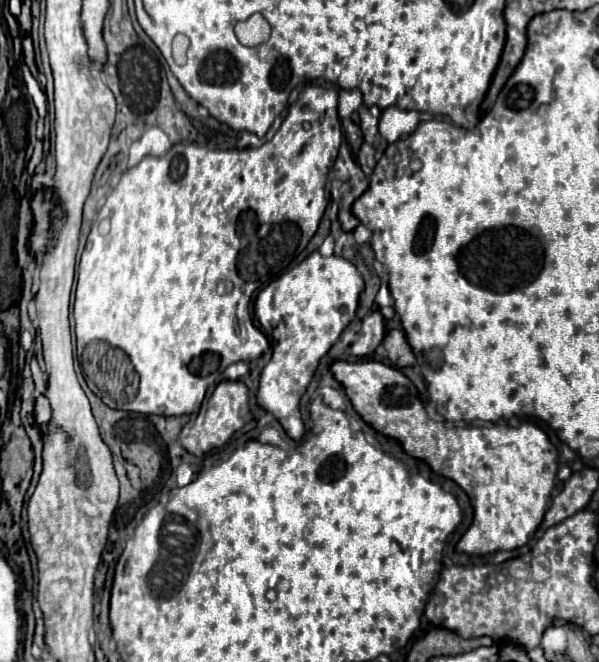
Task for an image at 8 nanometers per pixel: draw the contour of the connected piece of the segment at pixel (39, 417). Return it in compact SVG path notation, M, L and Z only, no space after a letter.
M39 396L37 402L35 402L35 420L37 420L37 426L43 428L47 424L47 418L51 418L51 408L47 406L47 398Z

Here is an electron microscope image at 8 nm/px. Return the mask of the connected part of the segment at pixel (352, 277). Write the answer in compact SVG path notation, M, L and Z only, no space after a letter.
M313 252L299 266L271 282L255 300L255 317L273 350L269 364L261 372L257 402L281 422L289 438L295 441L301 440L306 433L299 400L319 366L319 360L355 318L361 292L363 278L349 260L339 256L325 258L319 252Z

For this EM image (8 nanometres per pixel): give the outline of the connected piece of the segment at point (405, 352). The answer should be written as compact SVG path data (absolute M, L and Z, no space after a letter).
M389 330L387 338L383 340L383 346L389 354L389 360L397 366L397 368L407 368L415 364L415 354L405 338L405 332L401 330Z

